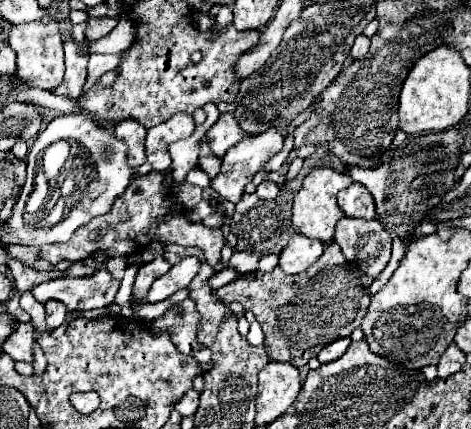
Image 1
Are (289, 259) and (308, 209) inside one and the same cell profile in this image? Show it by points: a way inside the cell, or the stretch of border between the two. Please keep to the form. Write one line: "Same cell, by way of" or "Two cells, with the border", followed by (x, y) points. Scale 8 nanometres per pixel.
Two cells, with the border (297, 233), (303, 234), (304, 236), (308, 236), (308, 238), (315, 238), (316, 240), (321, 240), (322, 242), (324, 242), (324, 244), (327, 245)

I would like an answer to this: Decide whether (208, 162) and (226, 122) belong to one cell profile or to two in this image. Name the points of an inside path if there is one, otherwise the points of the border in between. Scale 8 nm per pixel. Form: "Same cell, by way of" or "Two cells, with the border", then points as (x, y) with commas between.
Two cells, with the border (205, 139), (207, 140), (207, 143), (210, 145), (211, 151), (214, 153), (214, 156), (217, 156), (221, 159)

